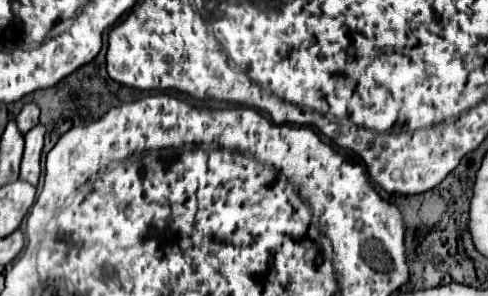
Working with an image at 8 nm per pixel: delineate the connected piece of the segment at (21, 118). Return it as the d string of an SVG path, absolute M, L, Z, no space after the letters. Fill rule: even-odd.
M30 101L30 103L26 103L22 107L20 115L16 117L16 123L18 123L18 129L22 133L28 133L34 125L38 125L38 119L40 119L40 109L38 109L38 105L34 101Z

